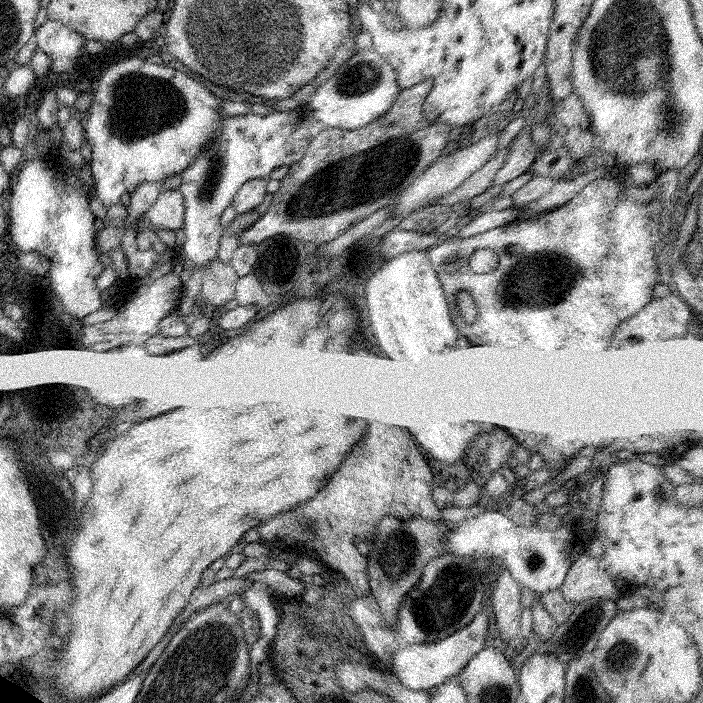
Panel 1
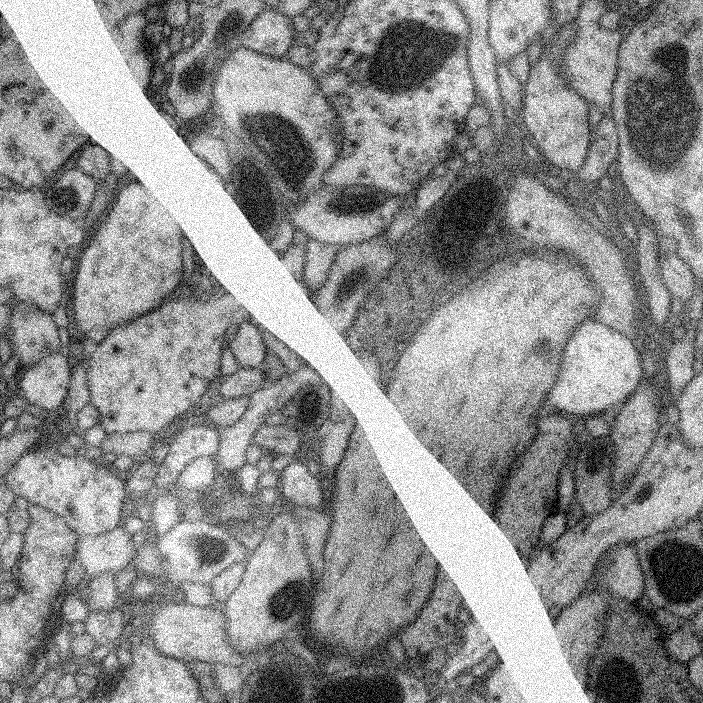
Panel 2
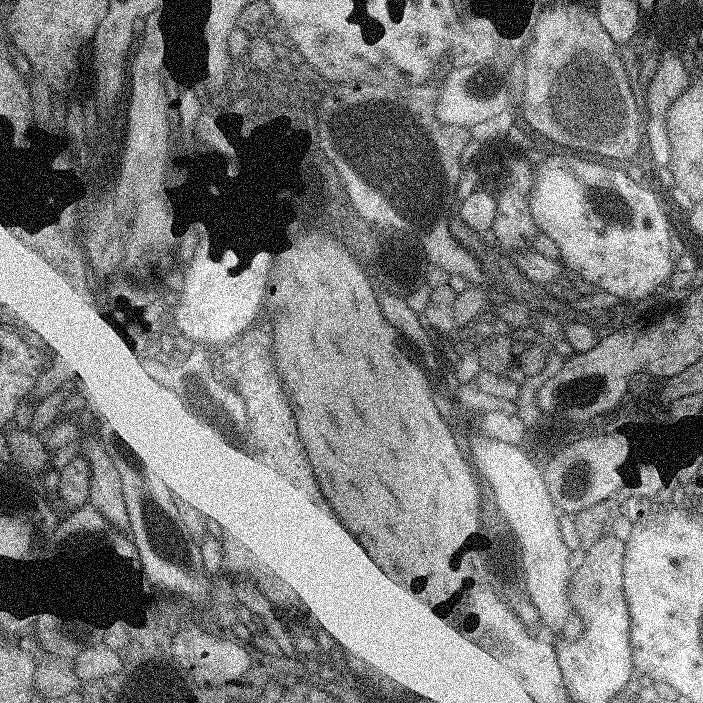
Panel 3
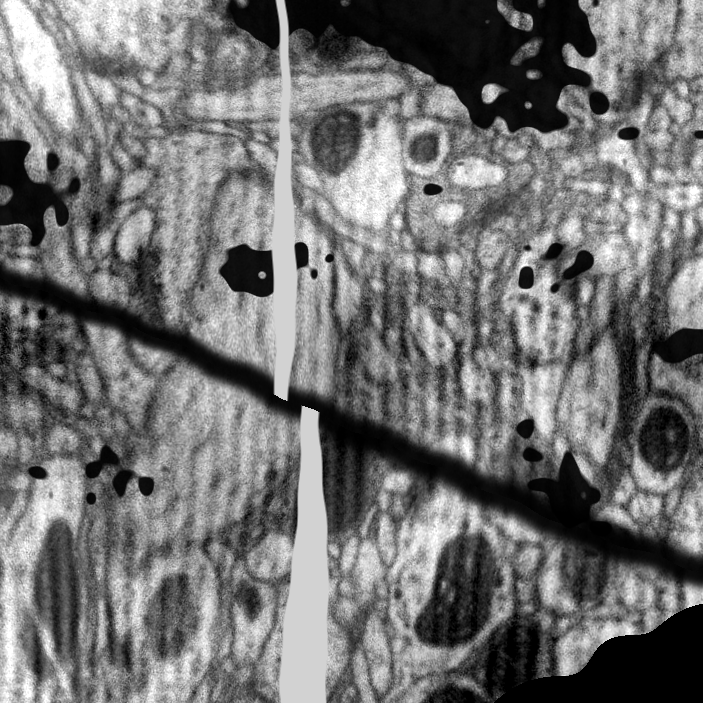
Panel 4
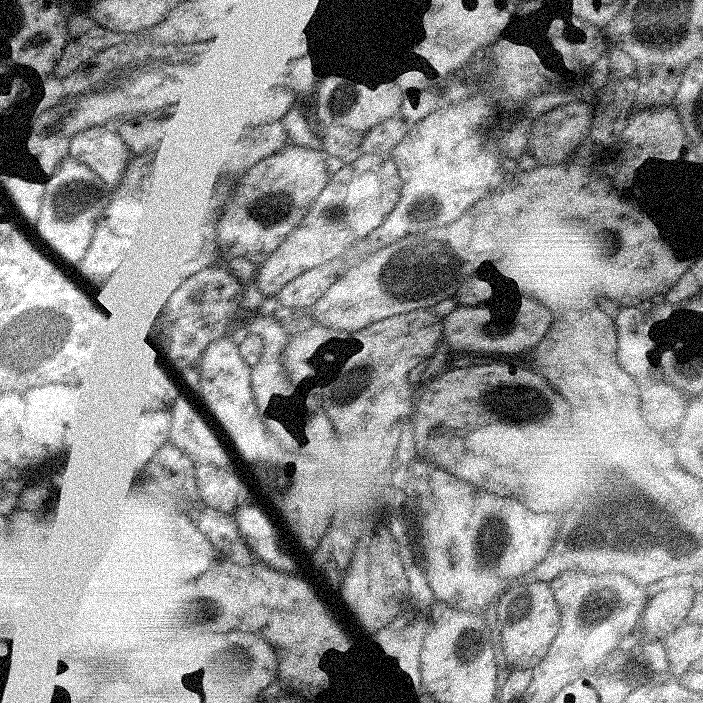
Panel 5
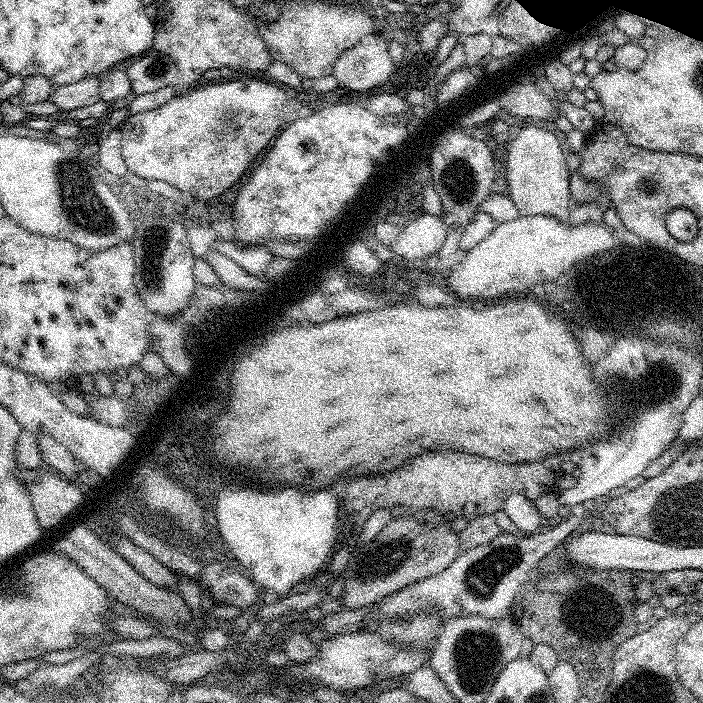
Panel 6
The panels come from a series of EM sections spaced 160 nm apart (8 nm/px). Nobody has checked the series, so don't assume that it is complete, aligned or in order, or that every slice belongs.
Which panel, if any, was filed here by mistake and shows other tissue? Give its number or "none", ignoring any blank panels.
5

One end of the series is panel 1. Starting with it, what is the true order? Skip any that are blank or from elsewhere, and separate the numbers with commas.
1, 3, 6, 2, 4

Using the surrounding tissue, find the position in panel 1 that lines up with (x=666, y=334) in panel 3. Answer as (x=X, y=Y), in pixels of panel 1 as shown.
(x=62, y=204)

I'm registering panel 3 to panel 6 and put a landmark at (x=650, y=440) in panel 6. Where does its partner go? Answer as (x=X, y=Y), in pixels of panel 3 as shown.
(x=380, y=683)

